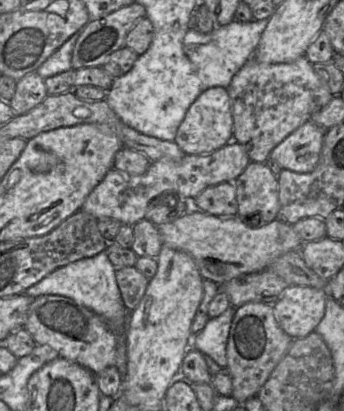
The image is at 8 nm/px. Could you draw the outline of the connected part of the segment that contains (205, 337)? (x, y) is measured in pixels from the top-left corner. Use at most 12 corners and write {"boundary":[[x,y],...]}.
{"boundary":[[236,308],[210,318],[193,349],[227,367],[227,341]]}

